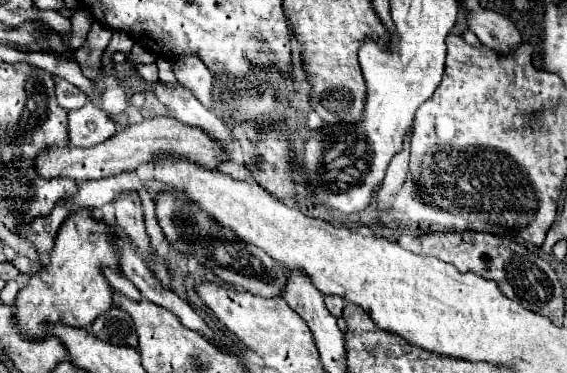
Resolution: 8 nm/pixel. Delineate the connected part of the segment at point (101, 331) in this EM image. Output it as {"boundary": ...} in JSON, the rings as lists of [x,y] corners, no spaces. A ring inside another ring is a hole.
{"boundary":[[[113,307],[107,313],[99,315],[93,321],[91,331],[97,337],[101,337],[103,341],[109,341],[109,343],[115,343],[115,345],[137,347],[135,323],[131,323],[131,317],[127,317],[125,311],[121,311],[119,307]]]}

